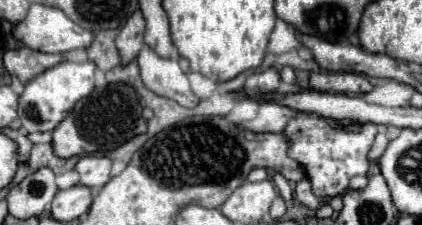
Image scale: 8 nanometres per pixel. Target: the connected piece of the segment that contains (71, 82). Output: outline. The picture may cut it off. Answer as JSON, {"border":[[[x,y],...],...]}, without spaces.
{"border":[[[62,61],[40,73],[32,81],[28,81],[24,93],[18,99],[18,119],[22,123],[22,129],[26,133],[52,131],[74,109],[74,105],[82,97],[88,97],[92,93],[94,73],[96,73],[96,65],[92,61],[84,61],[84,63]]]}

